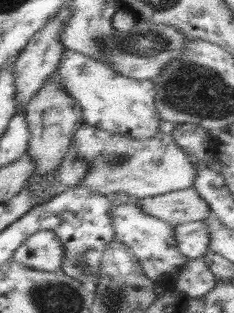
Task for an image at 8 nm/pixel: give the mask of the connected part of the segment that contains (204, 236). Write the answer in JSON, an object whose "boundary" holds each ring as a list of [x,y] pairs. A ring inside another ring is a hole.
{"boundary":[[[189,221],[173,226],[175,240],[178,242],[178,252],[194,260],[210,251],[208,226],[205,221]]]}

